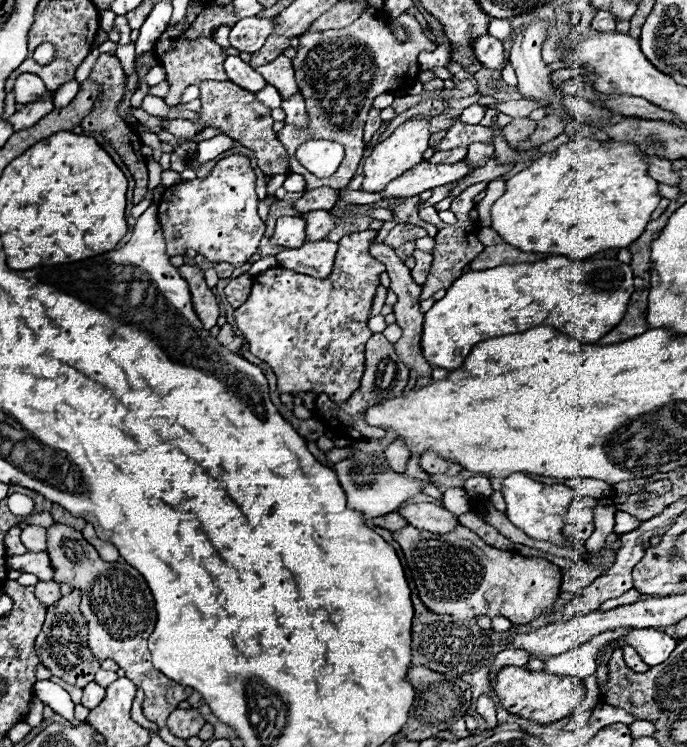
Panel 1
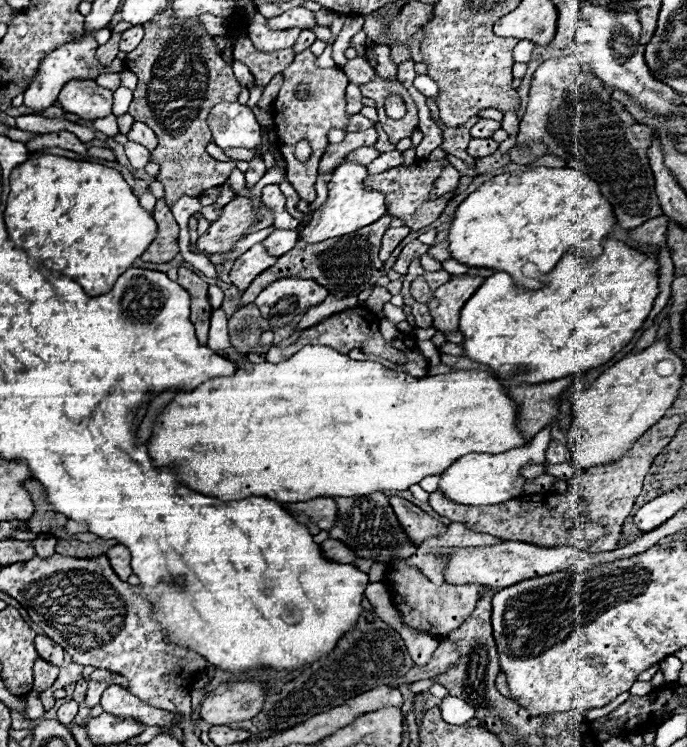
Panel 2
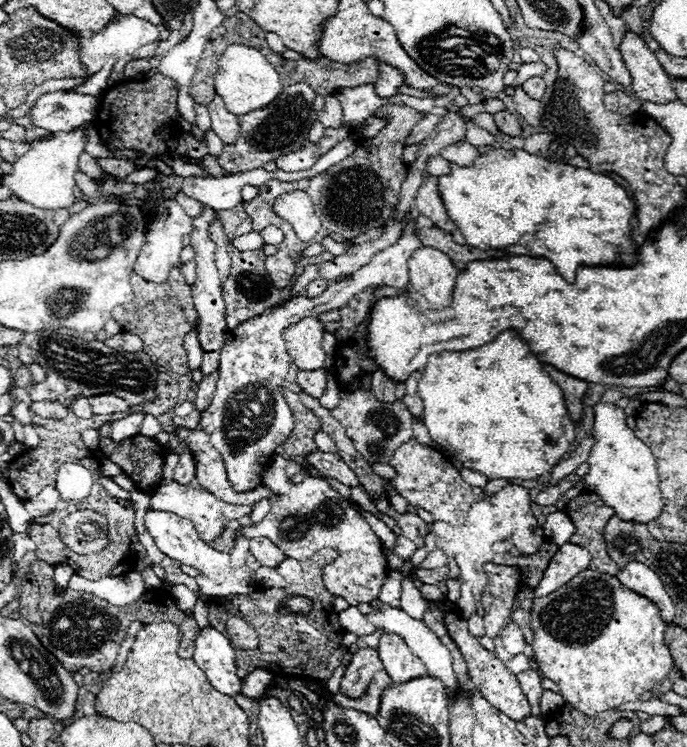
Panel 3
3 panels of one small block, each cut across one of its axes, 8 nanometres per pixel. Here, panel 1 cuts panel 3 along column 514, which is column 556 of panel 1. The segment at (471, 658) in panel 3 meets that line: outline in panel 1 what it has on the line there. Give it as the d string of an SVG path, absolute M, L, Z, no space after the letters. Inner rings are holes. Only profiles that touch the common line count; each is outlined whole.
M502 668L494 682L492 682L492 692L500 700L500 704L510 712L520 718L526 718L536 724L550 724L556 722L564 716L568 716L586 696L586 686L582 680L574 676L556 676L548 672L528 672L524 668Z

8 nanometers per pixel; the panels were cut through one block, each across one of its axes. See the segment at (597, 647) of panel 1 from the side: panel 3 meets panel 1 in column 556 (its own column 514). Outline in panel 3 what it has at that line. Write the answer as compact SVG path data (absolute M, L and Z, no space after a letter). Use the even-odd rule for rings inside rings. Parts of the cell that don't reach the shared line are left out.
M518 654L518 656L514 656L512 660L506 662L506 668L510 668L514 674L520 674L520 672L524 672L524 670L530 668L528 666L528 658L524 654Z

